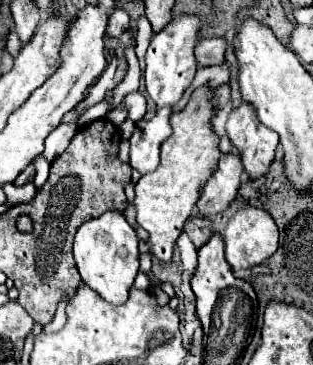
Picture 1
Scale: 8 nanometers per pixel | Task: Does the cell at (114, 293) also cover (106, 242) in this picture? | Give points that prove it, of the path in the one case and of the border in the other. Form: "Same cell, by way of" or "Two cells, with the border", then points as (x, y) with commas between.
Same cell, by way of (109, 268)

